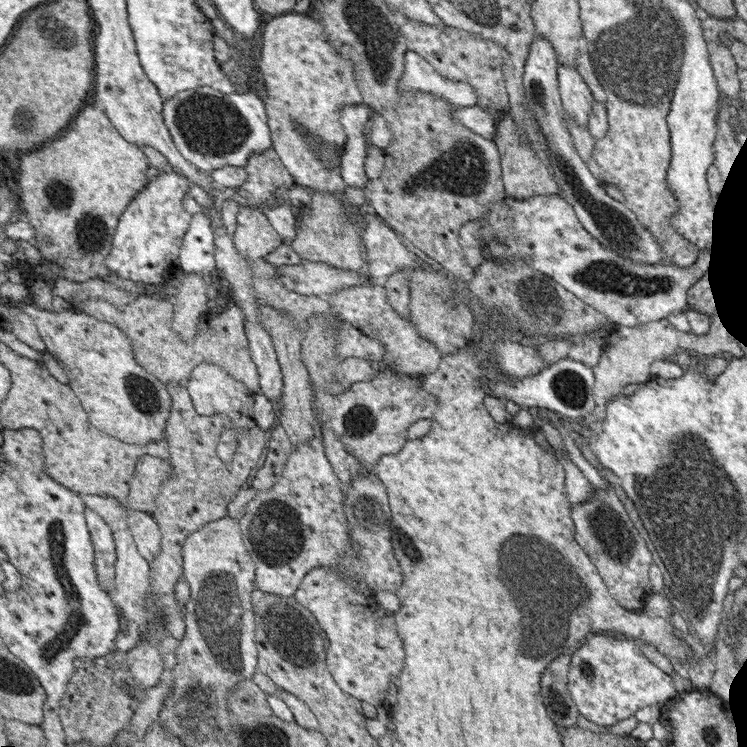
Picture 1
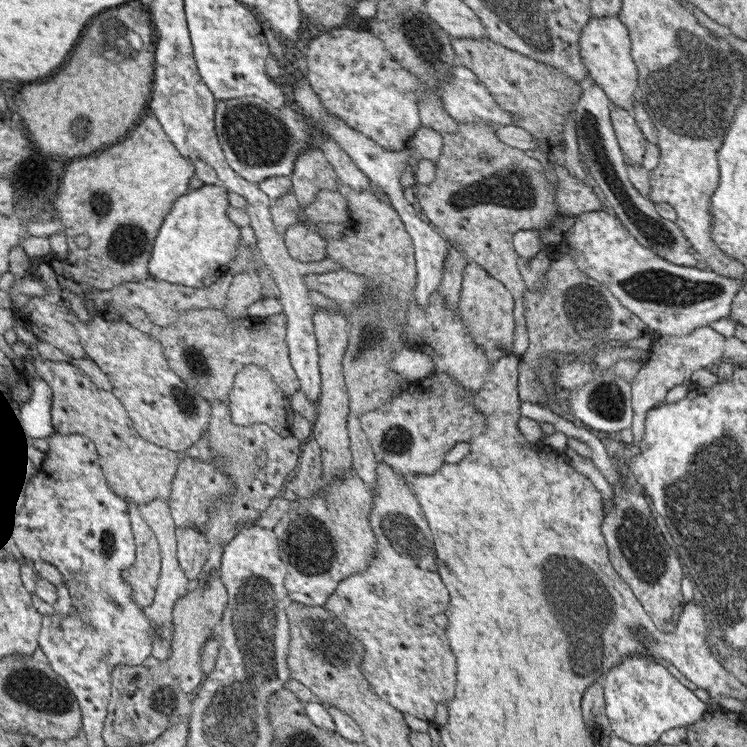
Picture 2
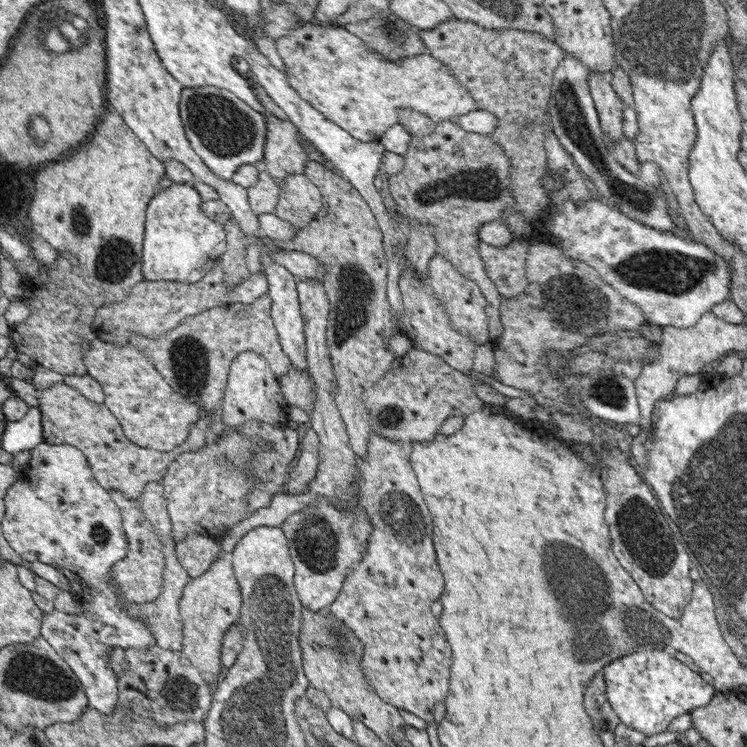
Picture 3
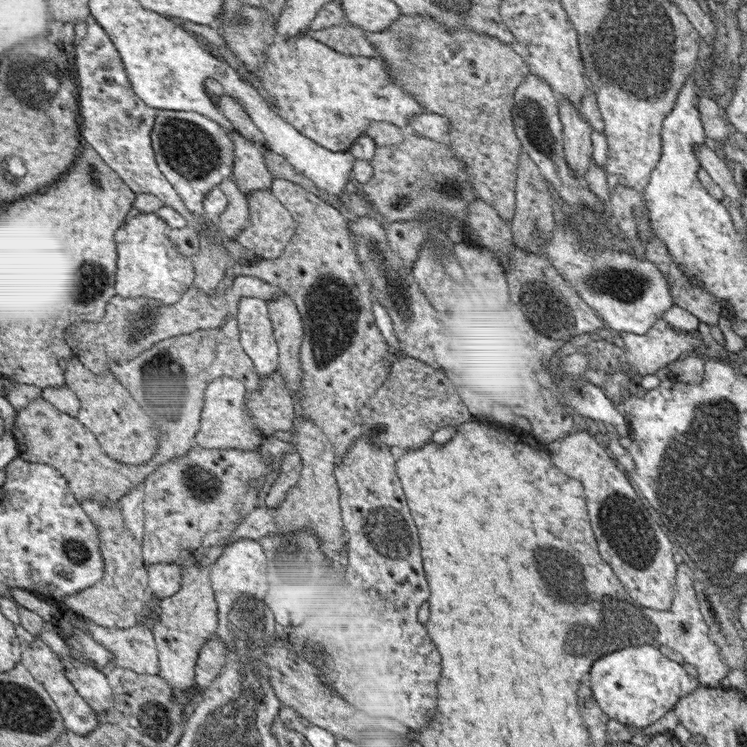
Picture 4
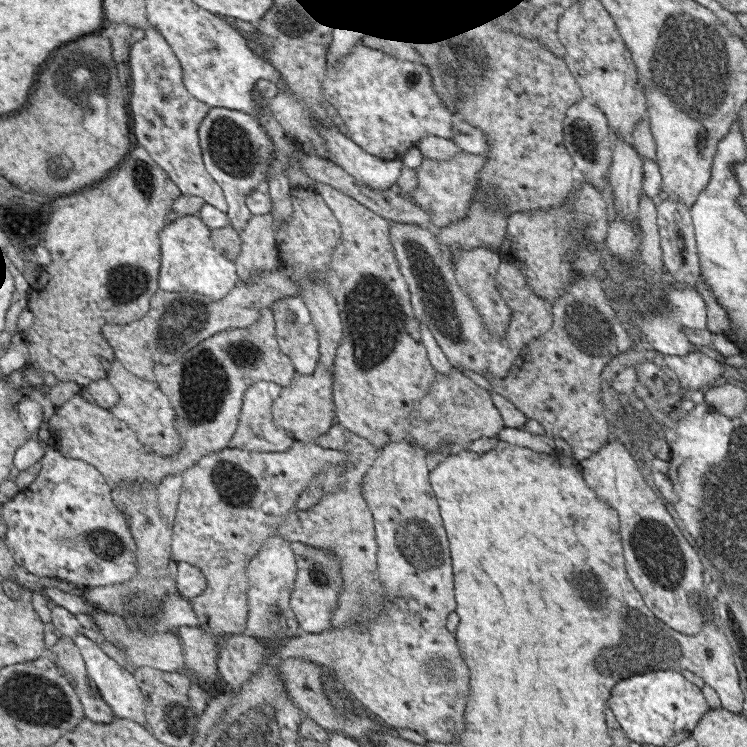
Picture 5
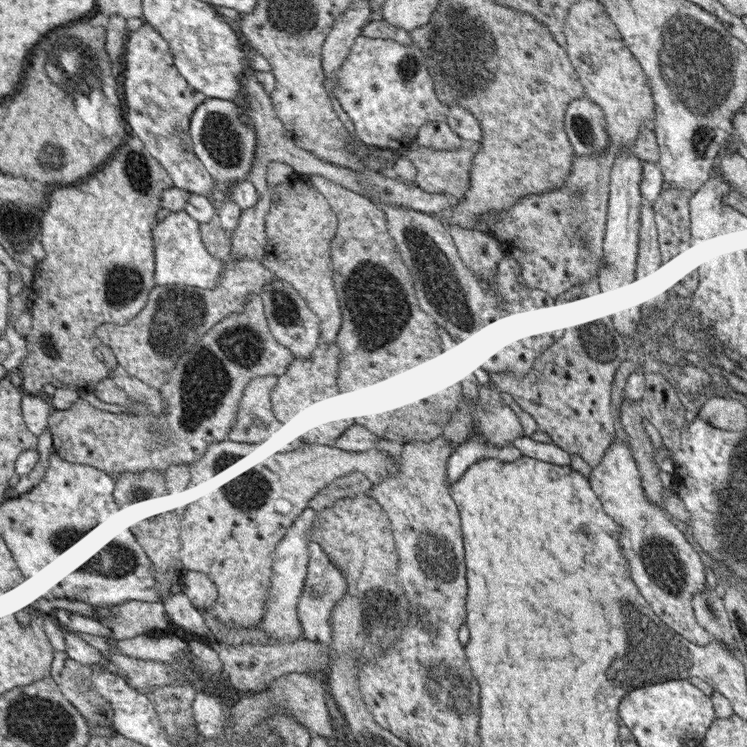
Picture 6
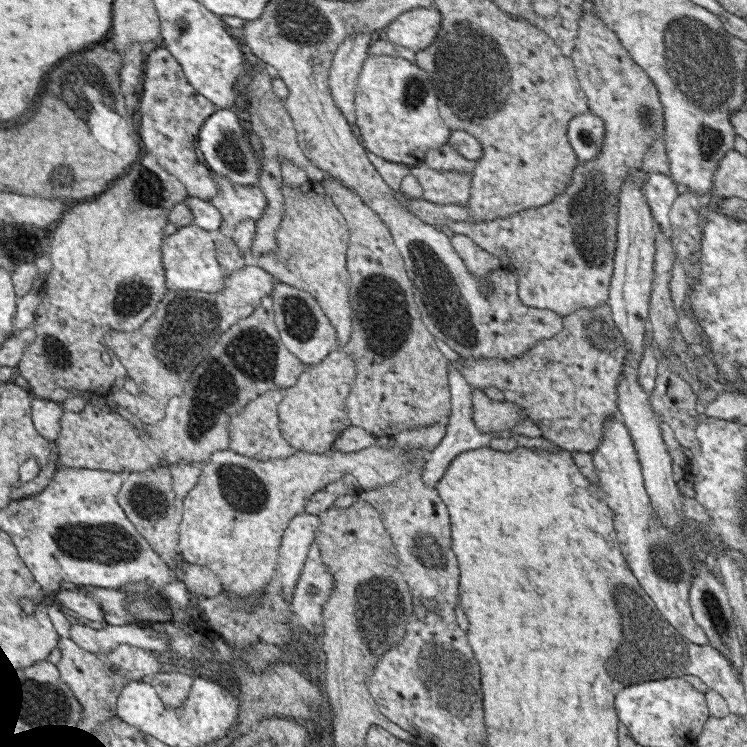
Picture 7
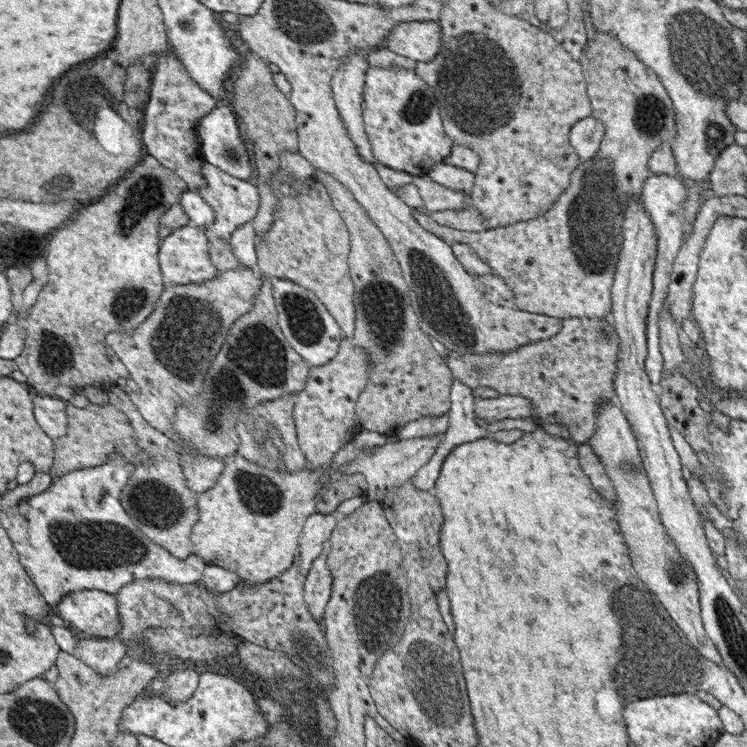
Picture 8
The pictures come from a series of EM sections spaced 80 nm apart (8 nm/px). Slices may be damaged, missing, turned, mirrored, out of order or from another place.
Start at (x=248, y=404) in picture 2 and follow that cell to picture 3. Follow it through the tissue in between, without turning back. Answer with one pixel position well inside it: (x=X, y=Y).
(x=252, y=391)

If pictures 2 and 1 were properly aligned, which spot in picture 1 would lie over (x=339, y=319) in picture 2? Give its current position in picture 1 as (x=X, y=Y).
(x=295, y=310)

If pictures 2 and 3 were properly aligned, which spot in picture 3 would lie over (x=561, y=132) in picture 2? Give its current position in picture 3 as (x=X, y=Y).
(x=533, y=104)

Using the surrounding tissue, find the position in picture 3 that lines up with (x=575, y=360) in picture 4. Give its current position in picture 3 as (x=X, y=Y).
(x=612, y=359)

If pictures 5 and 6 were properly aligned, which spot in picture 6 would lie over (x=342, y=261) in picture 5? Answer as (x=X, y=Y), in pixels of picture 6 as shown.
(x=334, y=252)

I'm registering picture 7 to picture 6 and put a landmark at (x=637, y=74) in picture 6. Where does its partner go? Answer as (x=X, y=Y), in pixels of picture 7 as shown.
(x=637, y=76)

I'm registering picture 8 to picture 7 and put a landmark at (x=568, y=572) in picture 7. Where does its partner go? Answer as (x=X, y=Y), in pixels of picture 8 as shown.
(x=561, y=573)

